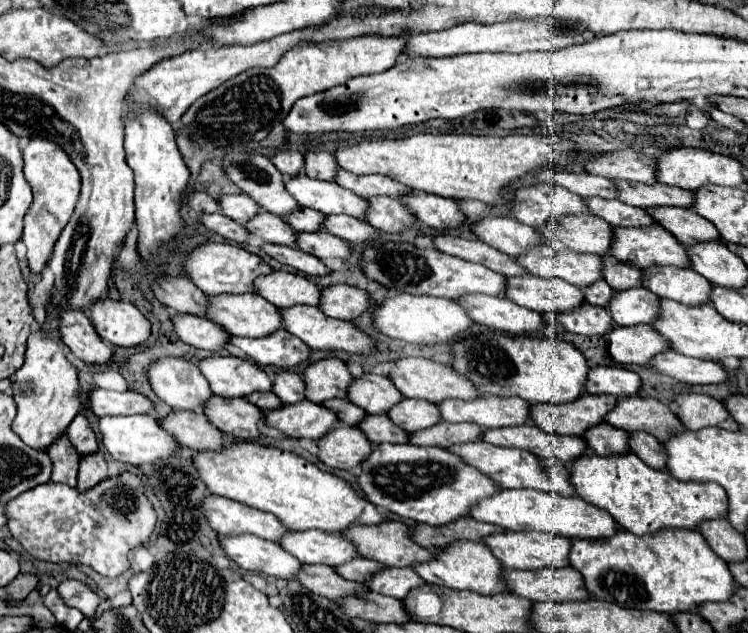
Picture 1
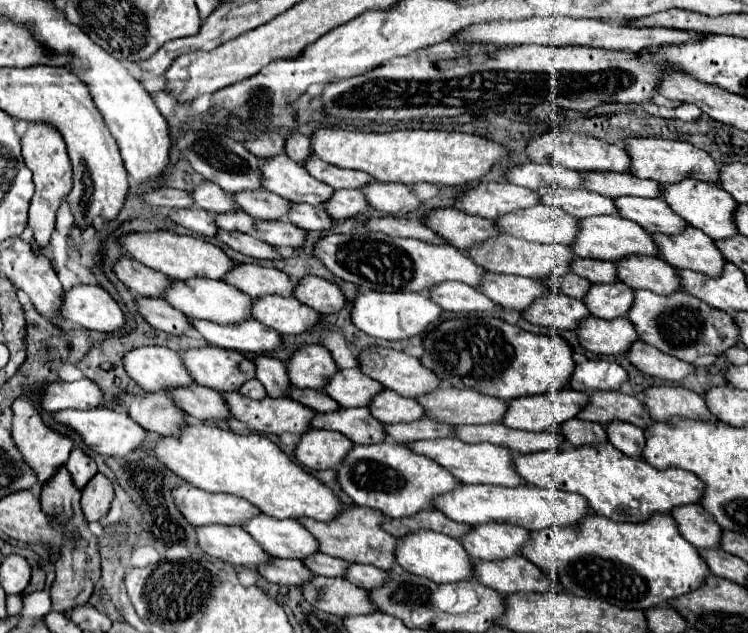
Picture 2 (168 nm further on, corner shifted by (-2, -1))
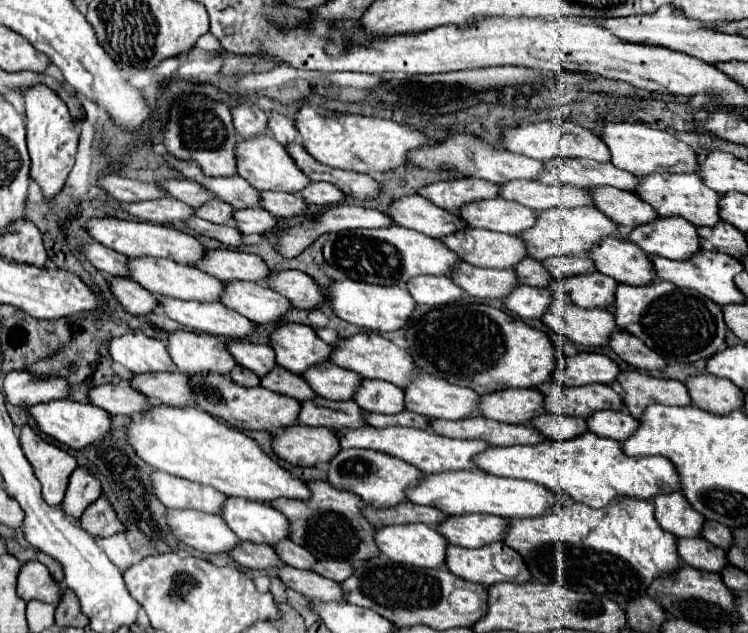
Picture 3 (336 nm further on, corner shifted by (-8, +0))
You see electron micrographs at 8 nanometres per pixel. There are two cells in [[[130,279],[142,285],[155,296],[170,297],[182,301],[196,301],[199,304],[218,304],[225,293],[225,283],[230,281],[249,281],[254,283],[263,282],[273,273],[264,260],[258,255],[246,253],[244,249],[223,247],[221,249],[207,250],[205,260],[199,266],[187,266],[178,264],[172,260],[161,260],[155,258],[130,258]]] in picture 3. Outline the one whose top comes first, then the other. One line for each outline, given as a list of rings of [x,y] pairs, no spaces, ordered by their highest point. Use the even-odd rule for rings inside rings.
[[[227,247],[207,250],[199,268],[223,284],[230,281],[259,283],[273,273],[258,255],[246,253],[244,249]]]
[[[130,258],[129,268],[130,279],[138,282],[155,296],[196,301],[199,304],[218,304],[225,293],[225,284],[213,275],[202,271],[199,266],[187,266],[172,260],[155,258]]]

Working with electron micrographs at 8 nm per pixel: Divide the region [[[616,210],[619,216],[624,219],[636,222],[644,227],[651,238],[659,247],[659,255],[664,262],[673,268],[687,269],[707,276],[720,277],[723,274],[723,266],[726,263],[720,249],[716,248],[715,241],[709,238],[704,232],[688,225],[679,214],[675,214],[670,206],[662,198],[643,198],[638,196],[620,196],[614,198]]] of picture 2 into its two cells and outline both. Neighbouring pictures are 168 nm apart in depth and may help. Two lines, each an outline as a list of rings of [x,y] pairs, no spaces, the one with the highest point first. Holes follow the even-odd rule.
[[[620,196],[614,198],[613,202],[621,218],[636,222],[651,234],[679,234],[688,226],[688,223],[659,197]]]
[[[688,225],[679,234],[651,234],[659,255],[673,268],[687,269],[707,276],[720,277],[726,263],[715,241]]]

